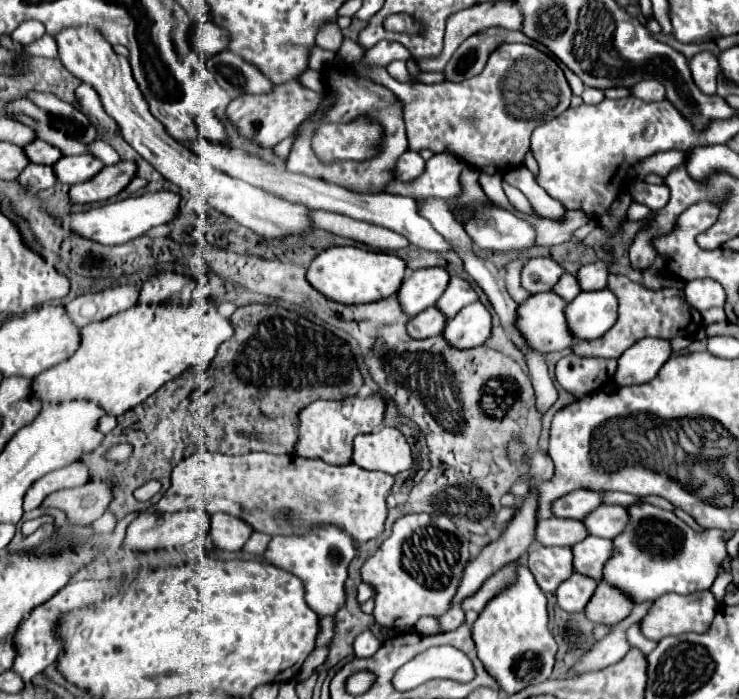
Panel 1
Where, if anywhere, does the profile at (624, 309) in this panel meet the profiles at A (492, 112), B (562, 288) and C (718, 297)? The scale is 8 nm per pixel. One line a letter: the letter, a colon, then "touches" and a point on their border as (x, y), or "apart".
A: apart
B: apart
C: touches (687, 302)

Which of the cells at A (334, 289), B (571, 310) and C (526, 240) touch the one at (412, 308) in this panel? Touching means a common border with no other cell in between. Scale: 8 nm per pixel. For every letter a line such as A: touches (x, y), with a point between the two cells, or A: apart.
A: touches (400, 285)
B: apart
C: apart

